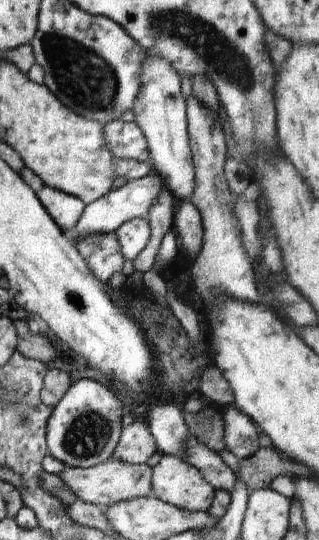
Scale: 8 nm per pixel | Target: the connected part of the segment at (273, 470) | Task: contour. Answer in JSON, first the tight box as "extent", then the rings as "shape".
{"extent":[239,448,303,492],"shape":[[[259,448],[253,456],[239,462],[239,476],[247,485],[247,492],[270,488],[277,476],[301,476],[303,464],[285,460],[274,448]]]}

